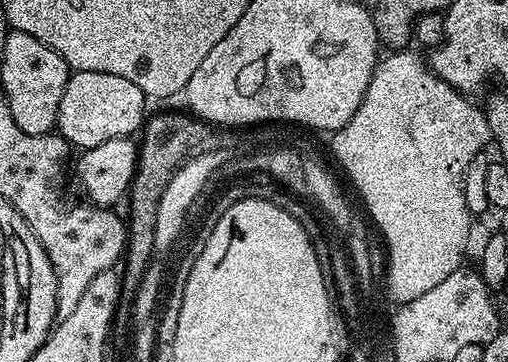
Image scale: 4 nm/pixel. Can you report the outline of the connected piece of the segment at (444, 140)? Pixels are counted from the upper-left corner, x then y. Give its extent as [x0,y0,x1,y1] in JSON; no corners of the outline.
[331,50,492,305]

